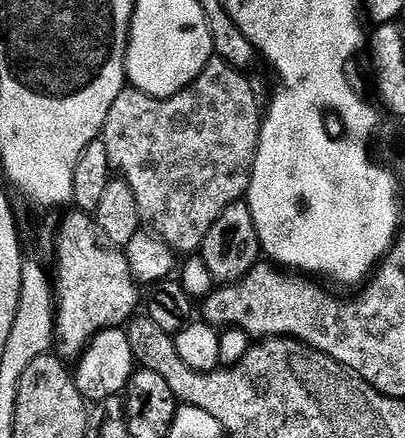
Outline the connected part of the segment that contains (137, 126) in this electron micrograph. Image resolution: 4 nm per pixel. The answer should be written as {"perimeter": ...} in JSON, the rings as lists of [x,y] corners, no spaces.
{"perimeter":[[[215,56],[206,65],[202,75],[176,96],[149,98],[144,92],[127,88],[120,92],[120,96],[116,96],[116,104],[112,104],[112,112],[108,112],[108,120],[104,124],[100,140],[104,144],[104,148],[108,148],[111,171],[117,172],[126,181],[128,188],[132,190],[132,196],[136,196],[136,208],[142,217],[142,226],[157,234],[179,255],[197,255],[204,244],[204,236],[208,236],[208,228],[212,228],[212,224],[216,224],[220,212],[224,212],[224,208],[228,208],[228,204],[243,201],[247,197],[250,189],[250,177],[254,171],[254,161],[258,151],[258,137],[262,131],[262,119],[264,117],[260,106],[258,110],[258,98],[254,95],[254,86],[248,79],[250,78],[241,70],[237,70],[232,64],[228,64],[224,59]]]}

